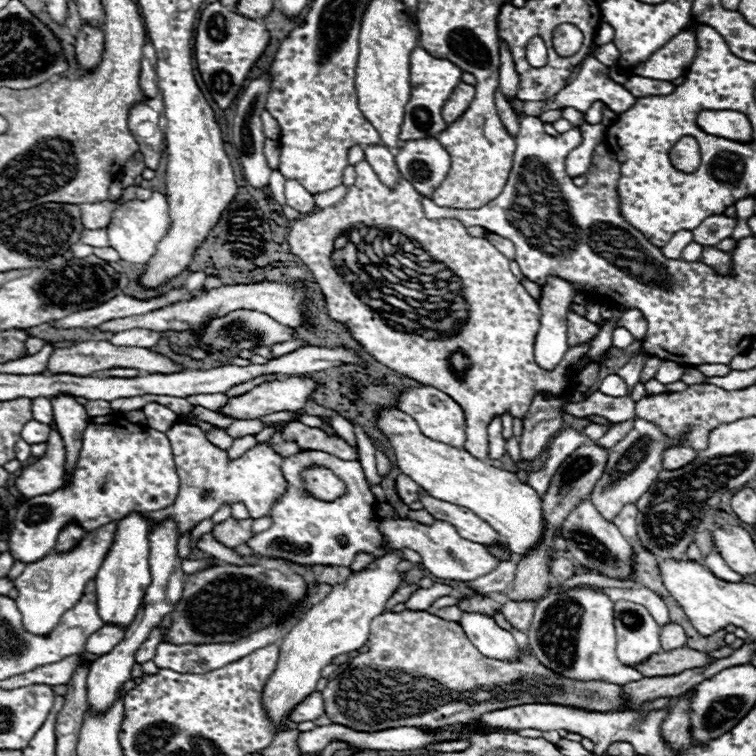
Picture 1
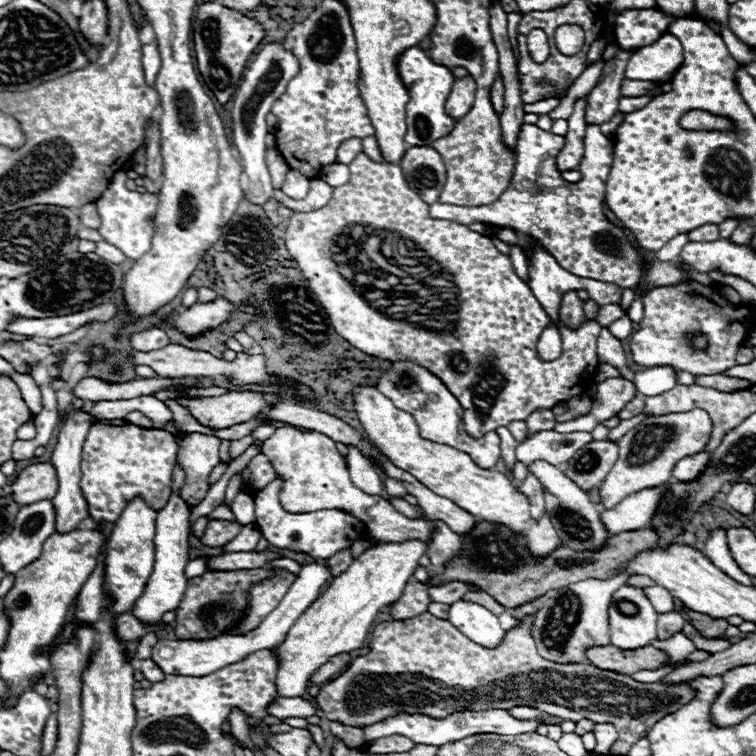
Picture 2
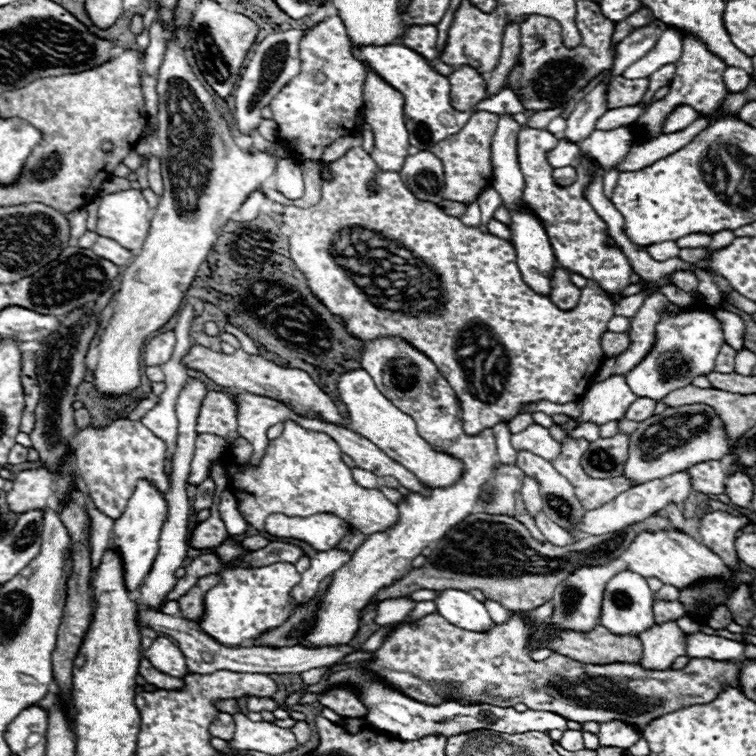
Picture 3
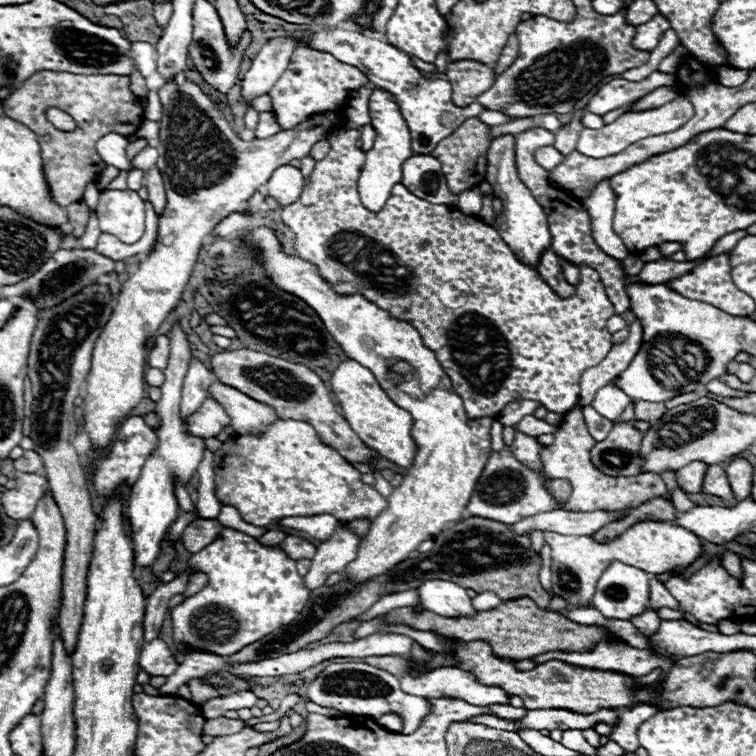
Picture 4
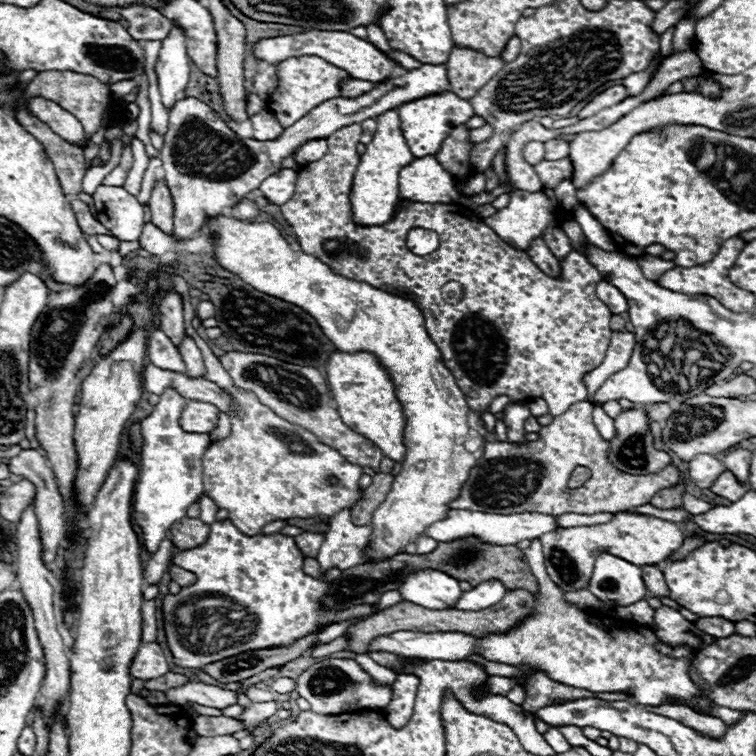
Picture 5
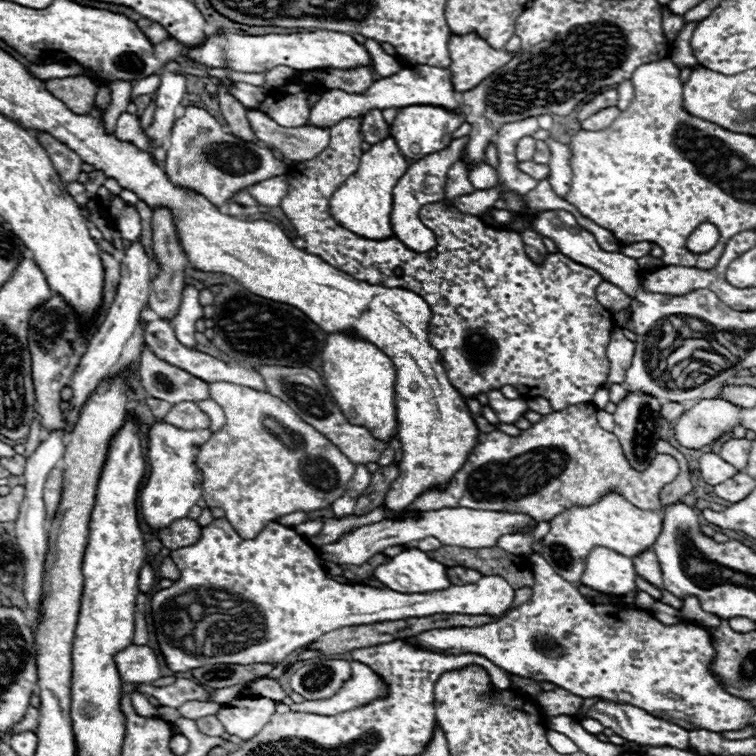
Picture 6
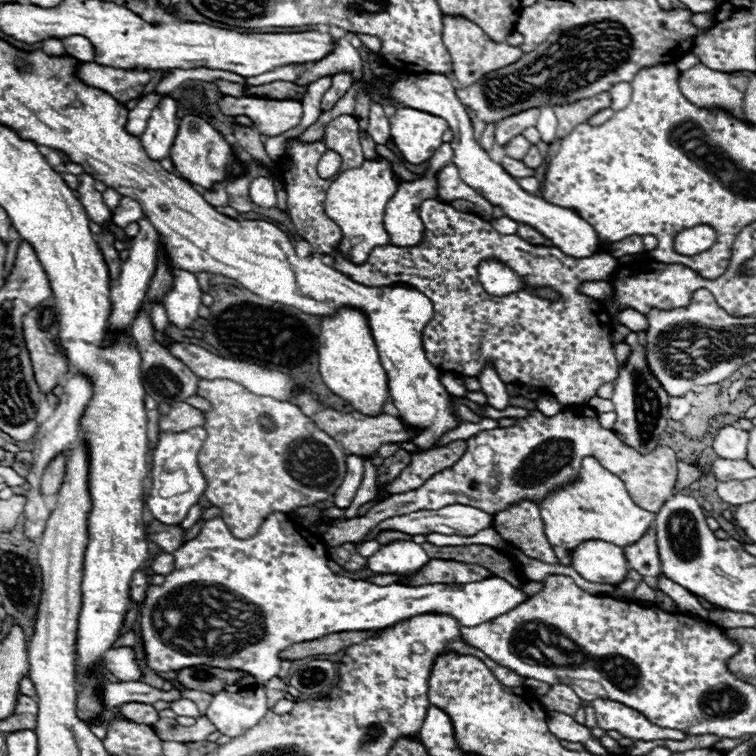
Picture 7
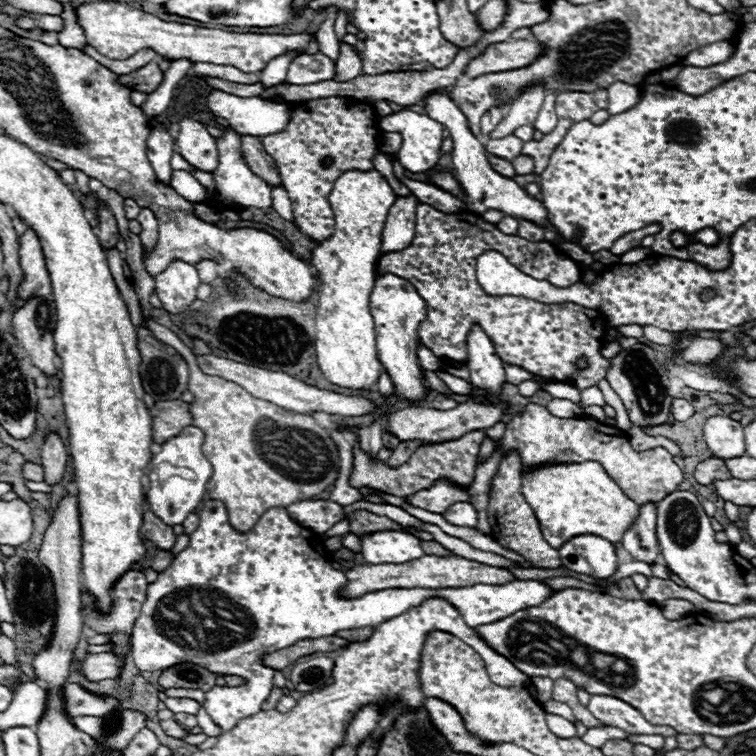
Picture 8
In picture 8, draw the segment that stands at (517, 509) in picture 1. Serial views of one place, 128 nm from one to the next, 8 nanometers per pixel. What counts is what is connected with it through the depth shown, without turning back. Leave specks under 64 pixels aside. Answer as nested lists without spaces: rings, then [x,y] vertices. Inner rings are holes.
[[[346,172],[334,184],[330,204],[334,210],[334,234],[314,248],[310,258],[318,274],[316,310],[316,356],[322,374],[336,386],[372,388],[382,364],[376,352],[374,320],[368,298],[374,288],[376,260],[380,256],[380,234],[396,194],[380,172]]]

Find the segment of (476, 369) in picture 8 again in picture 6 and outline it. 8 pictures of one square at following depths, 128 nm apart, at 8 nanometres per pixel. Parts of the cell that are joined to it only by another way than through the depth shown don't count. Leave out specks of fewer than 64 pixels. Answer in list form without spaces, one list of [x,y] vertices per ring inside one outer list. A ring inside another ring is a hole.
[[[488,390],[488,404],[496,412],[500,422],[506,422],[506,424],[514,424],[528,410],[524,400],[522,402],[508,400],[508,398],[504,398],[504,394],[500,390]]]

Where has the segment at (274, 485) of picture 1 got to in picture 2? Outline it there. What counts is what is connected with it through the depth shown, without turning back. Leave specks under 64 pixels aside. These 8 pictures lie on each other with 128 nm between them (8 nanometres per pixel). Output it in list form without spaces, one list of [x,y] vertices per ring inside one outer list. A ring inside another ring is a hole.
[[[192,432],[184,440],[176,436],[178,442],[178,462],[184,464],[186,472],[186,484],[182,488],[182,496],[186,504],[196,506],[208,492],[208,476],[212,468],[220,462],[218,450],[220,450],[220,438],[212,434]],[[256,454],[256,456],[250,460],[250,464],[246,466],[246,470],[244,470],[244,482],[252,480],[252,482],[254,482],[254,488],[248,488],[248,486],[244,484],[242,490],[244,490],[244,492],[252,492],[252,490],[260,490],[260,488],[264,488],[266,484],[270,484],[270,482],[274,480],[274,470],[272,470],[270,466],[272,466],[272,464],[268,462],[266,456]]]

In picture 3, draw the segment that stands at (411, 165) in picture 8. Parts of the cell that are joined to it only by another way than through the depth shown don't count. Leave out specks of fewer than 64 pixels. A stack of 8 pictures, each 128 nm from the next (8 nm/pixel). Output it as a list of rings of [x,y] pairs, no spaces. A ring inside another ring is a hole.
[[[370,44],[370,46],[362,46],[362,48],[354,46],[354,56],[360,62],[364,62],[370,70],[374,70],[382,80],[386,80],[392,88],[402,92],[406,128],[410,132],[410,144],[418,150],[430,150],[432,144],[456,134],[476,111],[484,110],[492,114],[516,114],[516,112],[528,114],[528,110],[522,108],[522,104],[518,102],[516,94],[508,88],[504,88],[500,94],[480,102],[468,112],[458,112],[450,104],[448,78],[436,74],[432,70],[432,66],[418,52],[412,52],[410,48],[404,48],[402,44],[386,44],[386,46]]]

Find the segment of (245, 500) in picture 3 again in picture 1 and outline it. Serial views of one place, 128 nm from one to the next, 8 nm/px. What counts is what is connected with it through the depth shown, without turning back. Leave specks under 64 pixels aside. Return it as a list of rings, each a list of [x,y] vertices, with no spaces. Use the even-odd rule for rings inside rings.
[[[276,432],[270,440],[268,440],[268,444],[274,448],[274,452],[278,452],[282,458],[288,458],[288,456],[292,456],[292,454],[298,454],[298,452],[302,452],[302,448],[296,444],[296,442],[292,442],[292,440],[282,440],[282,434],[280,432]],[[310,466],[302,470],[302,482],[304,490],[310,492],[318,500],[336,500],[342,494],[346,494],[346,484],[328,468],[324,466]],[[400,516],[386,518],[386,520],[380,518],[378,530],[384,534],[384,538],[394,550],[410,548],[418,552],[422,556],[424,568],[428,568],[434,576],[444,578],[444,580],[458,580],[458,582],[474,580],[476,576],[484,576],[484,572],[490,572],[498,564],[498,560],[492,554],[488,554],[482,544],[462,538],[456,532],[456,528],[444,520],[436,520],[432,524],[420,524],[416,520],[408,520]]]

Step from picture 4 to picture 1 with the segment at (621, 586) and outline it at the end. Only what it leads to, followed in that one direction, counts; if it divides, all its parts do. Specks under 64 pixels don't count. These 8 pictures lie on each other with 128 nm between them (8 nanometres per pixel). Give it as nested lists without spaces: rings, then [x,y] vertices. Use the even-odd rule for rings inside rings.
[[[616,600],[614,602],[614,628],[616,628],[616,656],[622,664],[638,664],[640,660],[646,660],[652,656],[652,652],[660,652],[660,626],[644,608],[642,604],[628,602],[628,600]]]

